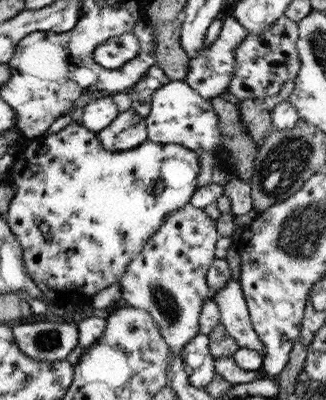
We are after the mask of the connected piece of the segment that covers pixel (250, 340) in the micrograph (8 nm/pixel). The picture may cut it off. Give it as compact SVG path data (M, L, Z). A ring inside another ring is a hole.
M230 278L222 288L210 292L210 297L218 307L220 323L236 344L254 349L261 357L264 356L264 345L253 331L238 281Z

